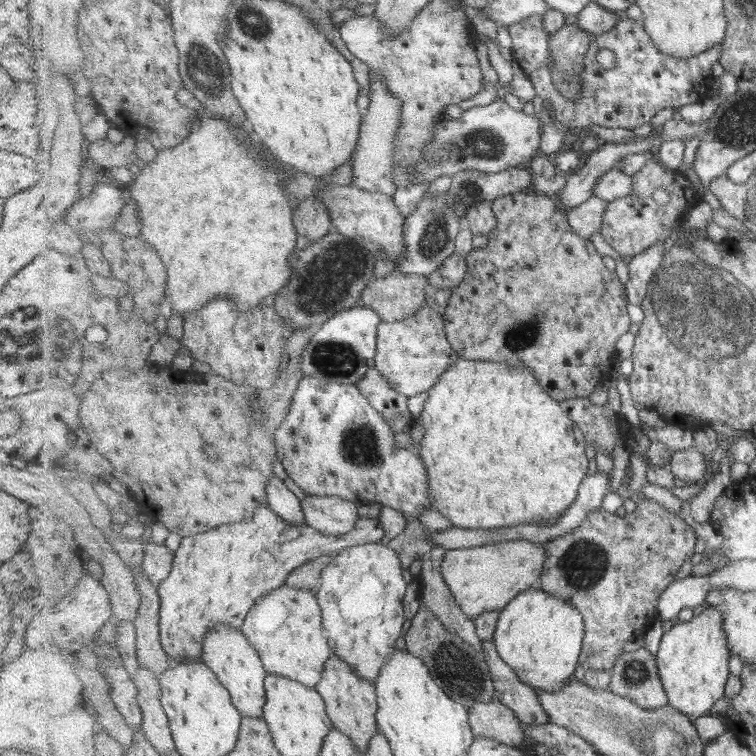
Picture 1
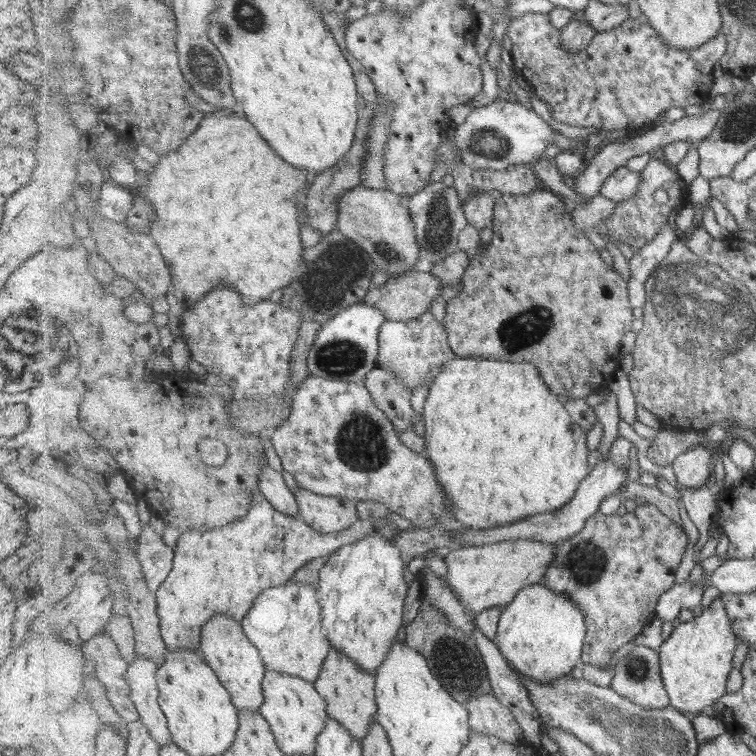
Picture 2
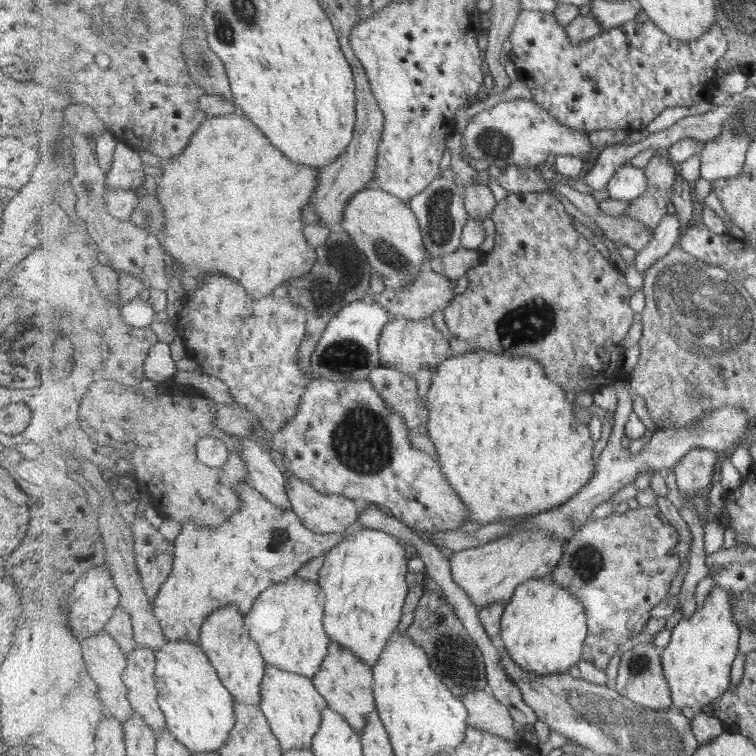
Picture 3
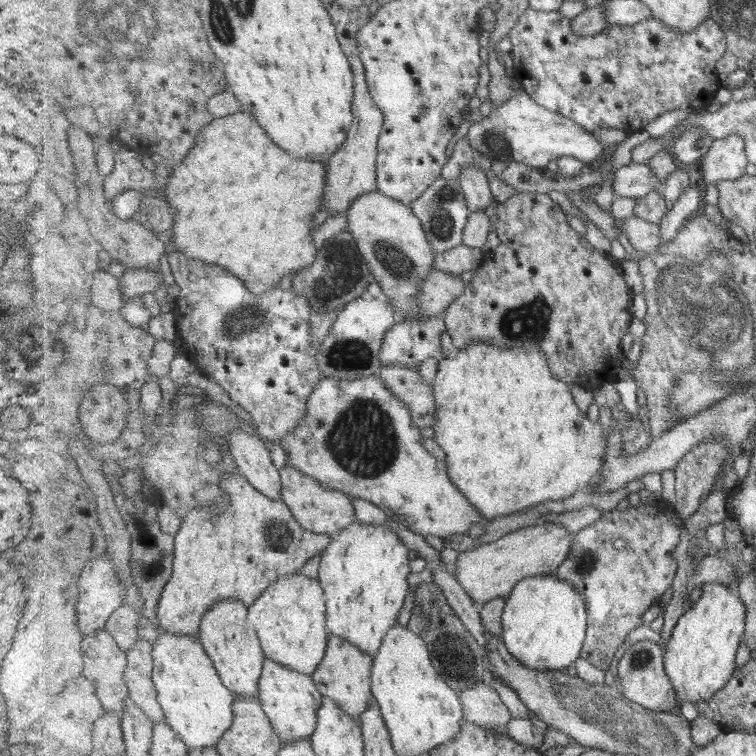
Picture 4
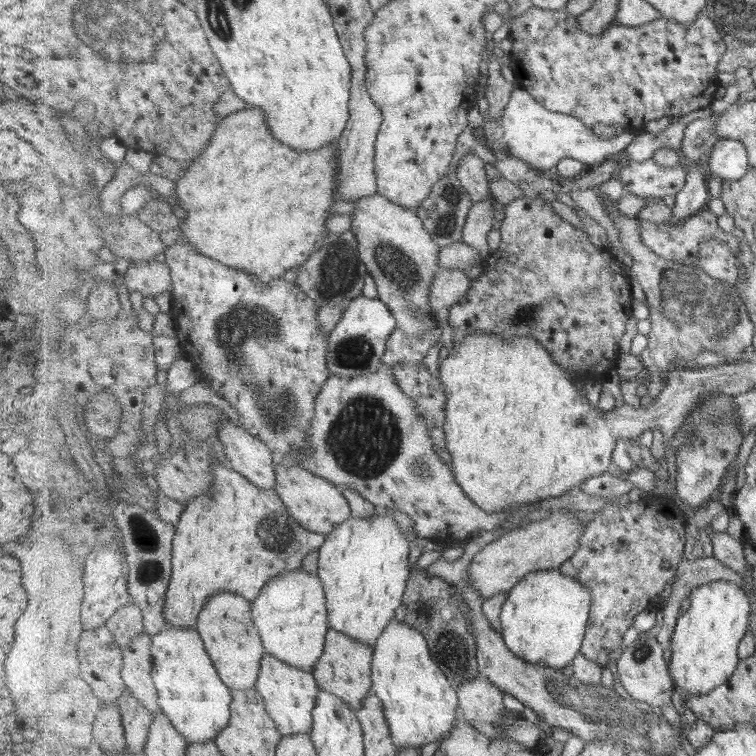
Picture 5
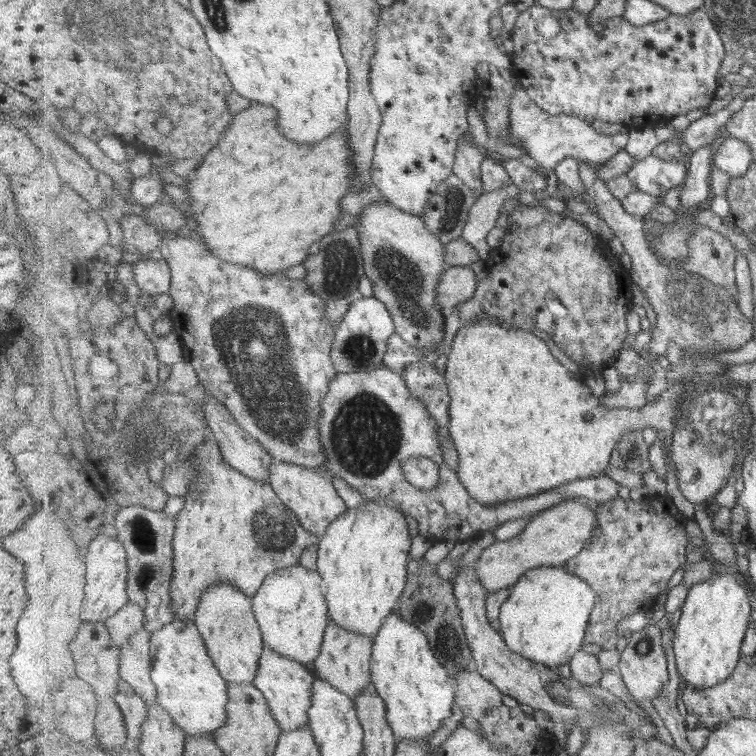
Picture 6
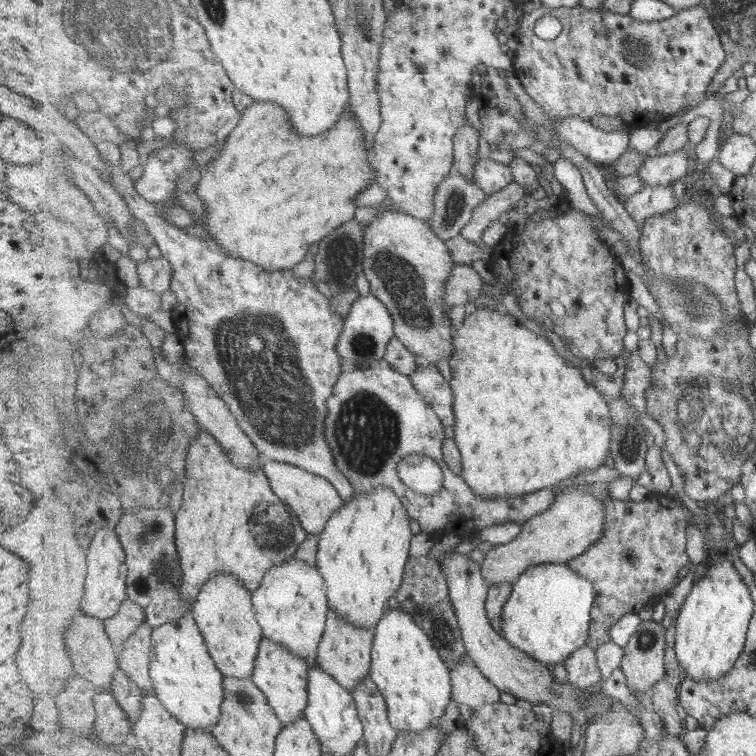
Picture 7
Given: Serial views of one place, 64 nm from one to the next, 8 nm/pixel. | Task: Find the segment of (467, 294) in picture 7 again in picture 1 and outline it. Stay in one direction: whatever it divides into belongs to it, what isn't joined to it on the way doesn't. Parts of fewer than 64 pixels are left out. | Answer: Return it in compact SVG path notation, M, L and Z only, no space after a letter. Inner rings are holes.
M395 269L386 277L373 278L363 291L361 304L375 309L382 321L394 323L416 314L425 305L429 286L429 276L403 274Z

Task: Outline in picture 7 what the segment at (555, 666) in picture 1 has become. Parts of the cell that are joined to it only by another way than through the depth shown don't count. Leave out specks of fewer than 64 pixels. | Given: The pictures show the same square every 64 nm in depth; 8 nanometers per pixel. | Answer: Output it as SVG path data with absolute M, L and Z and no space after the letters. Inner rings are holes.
M567 563L537 564L527 568L514 584L512 595L503 607L504 638L514 647L548 666L564 663L571 654L589 643L592 630L592 610L596 592L591 581L574 572Z

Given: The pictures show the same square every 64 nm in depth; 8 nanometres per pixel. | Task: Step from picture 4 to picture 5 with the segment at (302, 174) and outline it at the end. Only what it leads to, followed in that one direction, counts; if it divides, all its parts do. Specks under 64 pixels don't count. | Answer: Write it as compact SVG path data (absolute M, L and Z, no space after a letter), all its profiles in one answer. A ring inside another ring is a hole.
M247 106L236 113L231 113L219 121L217 125L217 131L213 135L213 139L209 141L209 146L205 147L205 151L201 153L197 158L188 162L188 167L184 170L183 178L176 182L176 200L178 204L187 212L187 218L181 221L181 225L178 229L182 230L182 236L180 240L191 242L193 248L197 248L197 252L205 256L212 257L215 260L223 262L223 264L231 266L231 268L237 268L237 270L243 270L243 272L249 272L249 274L255 274L259 276L259 280L263 284L271 284L273 280L281 277L287 270L295 268L295 266L301 266L305 264L311 254L315 252L315 246L317 246L317 240L320 240L328 230L328 222L331 214L331 205L337 198L337 182L336 176L340 175L340 169L337 169L337 155L339 155L339 144L333 142L329 146L317 150L317 152L295 152L295 148L279 140L275 140L275 134L271 126L269 126L268 117L265 116L265 112L258 107Z

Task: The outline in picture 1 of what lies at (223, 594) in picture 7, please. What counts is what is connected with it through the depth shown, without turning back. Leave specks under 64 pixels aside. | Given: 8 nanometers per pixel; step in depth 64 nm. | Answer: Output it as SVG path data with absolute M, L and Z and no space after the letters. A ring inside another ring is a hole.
M225 624L211 628L211 632L205 637L203 662L213 669L225 688L229 689L233 704L243 717L264 718L264 706L268 699L265 688L268 671L264 667L260 653L253 648L242 630L237 630L237 628L233 630Z

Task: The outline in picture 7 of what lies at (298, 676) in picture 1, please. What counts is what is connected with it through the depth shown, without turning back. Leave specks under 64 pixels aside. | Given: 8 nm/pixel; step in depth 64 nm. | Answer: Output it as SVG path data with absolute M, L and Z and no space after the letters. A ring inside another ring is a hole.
M295 558L281 565L274 567L260 587L252 592L256 617L264 629L264 638L312 662L328 623L328 588L320 570L303 560Z

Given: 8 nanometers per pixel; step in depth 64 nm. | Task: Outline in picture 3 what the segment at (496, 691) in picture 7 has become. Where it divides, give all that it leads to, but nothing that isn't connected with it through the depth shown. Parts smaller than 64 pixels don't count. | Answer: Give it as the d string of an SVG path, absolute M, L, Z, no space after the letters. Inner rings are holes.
M488 689L469 692L462 697L468 712L468 724L509 741L519 739L519 729L509 708Z

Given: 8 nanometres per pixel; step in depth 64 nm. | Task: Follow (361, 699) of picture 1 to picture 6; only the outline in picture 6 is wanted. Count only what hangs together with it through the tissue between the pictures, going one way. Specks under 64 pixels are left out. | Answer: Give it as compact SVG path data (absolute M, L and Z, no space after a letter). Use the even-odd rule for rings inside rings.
M330 620L321 654L317 656L312 669L315 676L319 676L321 680L327 680L329 684L333 684L335 688L339 688L341 692L355 699L372 683L373 648L374 640L371 636L351 632Z

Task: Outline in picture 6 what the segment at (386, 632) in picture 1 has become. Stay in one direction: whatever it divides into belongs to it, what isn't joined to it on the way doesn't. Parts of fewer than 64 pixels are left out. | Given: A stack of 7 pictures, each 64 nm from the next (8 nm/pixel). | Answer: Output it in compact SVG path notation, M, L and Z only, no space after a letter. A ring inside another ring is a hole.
M366 500L359 509L349 509L321 536L319 545L318 572L324 578L330 620L373 640L399 605L408 583L411 538L405 514L393 502Z

